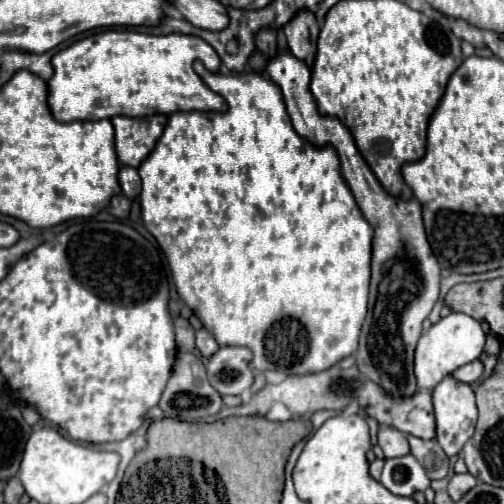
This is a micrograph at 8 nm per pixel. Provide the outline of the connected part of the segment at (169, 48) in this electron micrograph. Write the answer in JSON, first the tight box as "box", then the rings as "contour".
{"box":[49,31,225,123],"contour":[[[103,31],[103,33],[95,33],[89,35],[61,51],[57,51],[51,59],[53,63],[53,77],[49,79],[49,109],[53,113],[53,117],[57,121],[69,123],[69,121],[99,121],[99,119],[111,119],[115,115],[125,115],[125,117],[145,117],[145,115],[155,115],[155,113],[175,113],[175,111],[225,111],[225,101],[221,99],[221,95],[209,91],[209,87],[205,87],[205,83],[201,83],[199,75],[193,71],[193,61],[201,59],[205,63],[205,67],[209,67],[209,71],[219,71],[221,67],[221,59],[219,55],[213,51],[213,47],[209,47],[209,43],[205,43],[199,37],[193,35],[181,35],[181,33],[171,33],[171,35],[147,35],[147,33],[137,33],[137,31]]]}

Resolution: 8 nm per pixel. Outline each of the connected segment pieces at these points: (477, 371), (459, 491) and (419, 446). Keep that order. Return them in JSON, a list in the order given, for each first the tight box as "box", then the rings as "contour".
[{"box":[451,359,483,383],"contour":[[[477,359],[473,363],[467,363],[465,367],[459,367],[457,371],[453,371],[451,375],[461,381],[461,383],[473,383],[475,379],[479,379],[479,375],[483,373],[483,363]]]},{"box":[449,473,477,501],"contour":[[[469,473],[463,475],[453,475],[453,479],[449,481],[449,495],[453,501],[461,499],[461,495],[465,495],[465,491],[469,491],[473,485],[477,483],[477,479]]]},{"box":[407,435,449,479],"contour":[[[407,435],[407,439],[411,445],[411,455],[425,467],[431,479],[443,479],[448,474],[449,457],[445,455],[445,451],[441,449],[441,445],[435,439],[423,441],[413,435]]]}]

